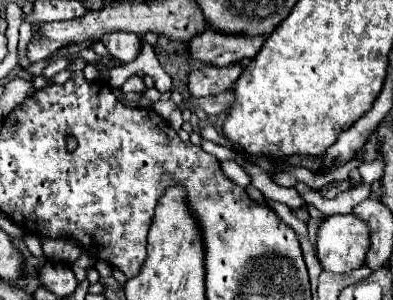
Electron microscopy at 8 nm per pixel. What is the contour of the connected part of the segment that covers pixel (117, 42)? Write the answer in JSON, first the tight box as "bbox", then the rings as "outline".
{"bbox":[102,32,140,64],"outline":[[[112,32],[112,36],[104,36],[102,44],[114,58],[118,58],[124,64],[132,62],[140,52],[140,38],[128,32]]]}

